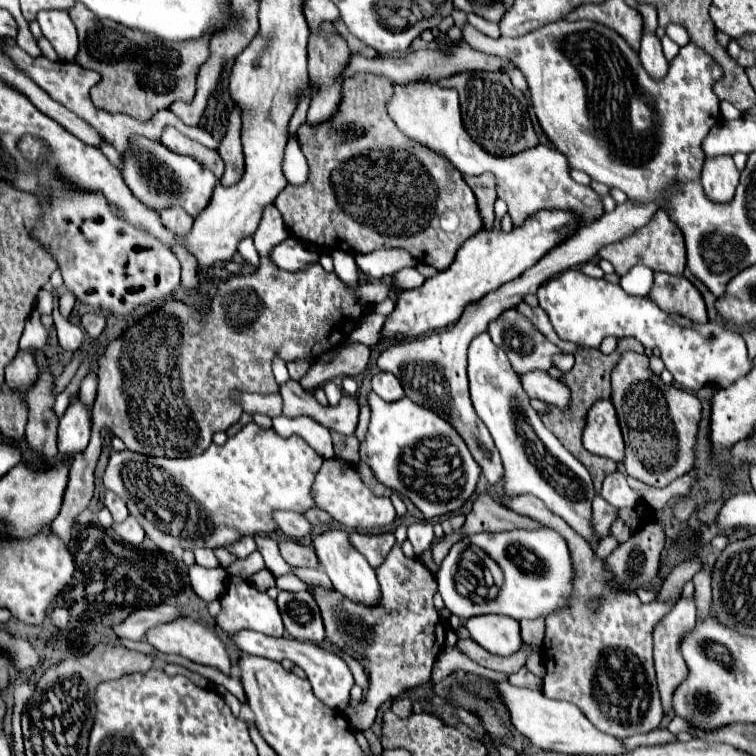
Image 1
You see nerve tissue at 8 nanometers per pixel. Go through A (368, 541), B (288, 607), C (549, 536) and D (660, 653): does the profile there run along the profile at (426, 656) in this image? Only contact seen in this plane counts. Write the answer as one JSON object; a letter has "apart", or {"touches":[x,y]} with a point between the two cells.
{"A":{"touches":[385,557]},"B":{"touches":[320,613]},"C":{"touches":[437,583]},"D":"apart"}

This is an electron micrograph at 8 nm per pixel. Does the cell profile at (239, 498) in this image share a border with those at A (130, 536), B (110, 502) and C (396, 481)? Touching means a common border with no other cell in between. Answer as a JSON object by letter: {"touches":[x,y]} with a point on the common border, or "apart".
{"A":{"touches":[139,524]},"B":{"touches":[120,498]},"C":"apart"}

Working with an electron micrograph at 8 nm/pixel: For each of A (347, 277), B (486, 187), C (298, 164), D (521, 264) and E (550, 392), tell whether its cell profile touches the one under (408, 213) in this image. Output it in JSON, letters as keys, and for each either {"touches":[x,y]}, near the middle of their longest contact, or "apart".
{"A":{"touches":[343,251]},"B":{"touches":[475,199]},"C":{"touches":[306,162]},"D":{"touches":[457,250]},"E":"apart"}

